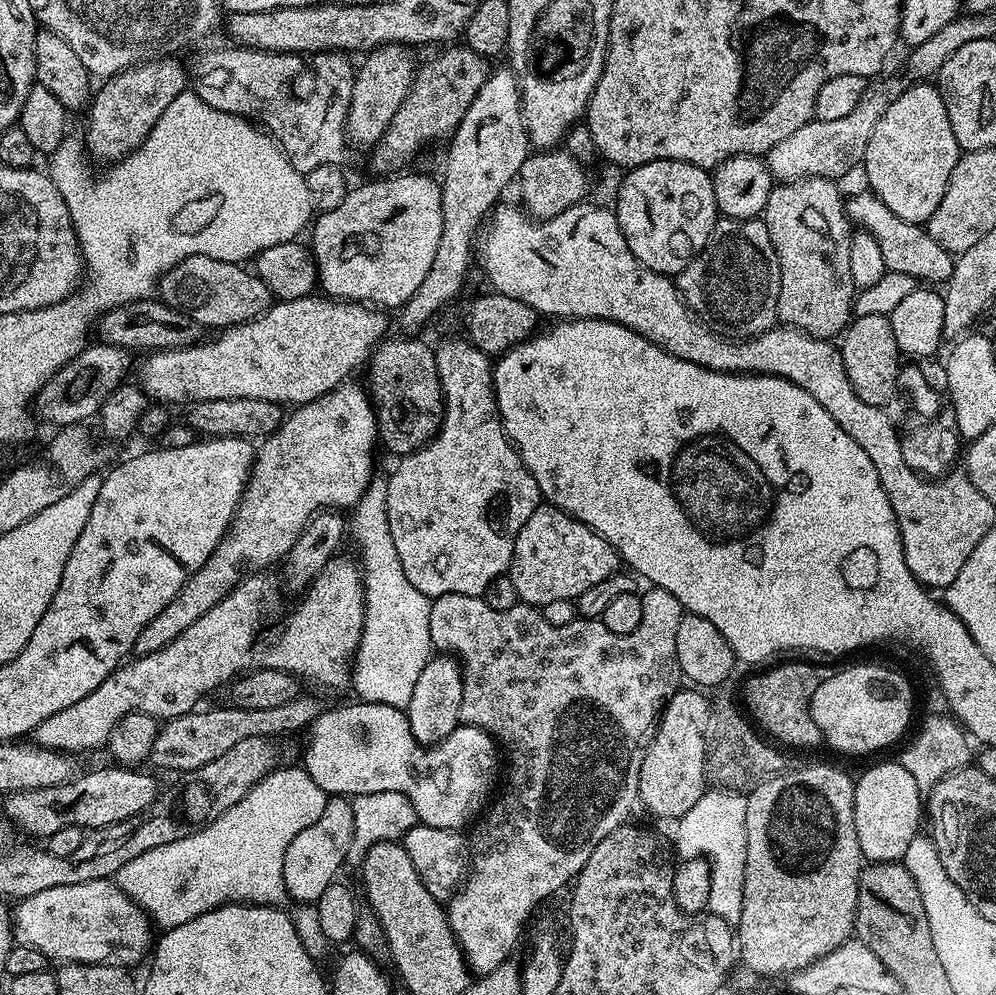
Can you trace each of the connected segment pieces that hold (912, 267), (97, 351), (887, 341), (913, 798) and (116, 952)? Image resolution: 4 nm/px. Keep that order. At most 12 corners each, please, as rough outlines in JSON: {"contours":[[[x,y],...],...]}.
{"contours":[[[871,190],[847,197],[848,219],[874,234],[885,269],[948,281],[953,253],[898,218]],[[89,343],[40,387],[34,412],[83,425],[129,379],[133,353]],[[856,316],[838,347],[854,394],[887,409],[902,353],[888,317]],[[898,762],[854,780],[868,862],[900,862],[921,831],[922,793]],[[111,879],[14,908],[15,943],[49,961],[124,968],[154,944]]]}

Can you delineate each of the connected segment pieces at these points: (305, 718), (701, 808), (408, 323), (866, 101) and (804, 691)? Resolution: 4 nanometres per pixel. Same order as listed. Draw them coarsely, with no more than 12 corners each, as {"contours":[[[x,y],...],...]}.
{"contours":[[[282,706],[193,710],[157,733],[151,763],[192,771],[250,737],[309,727],[324,711]],[[712,790],[676,828],[681,857],[712,865],[707,911],[739,925],[747,795]],[[511,67],[450,137],[442,238],[399,309],[419,333],[463,290],[474,241],[530,155]],[[873,79],[846,118],[814,118],[766,153],[773,181],[841,178],[906,87]],[[780,664],[744,684],[755,727],[785,749],[821,747],[812,695],[833,669]]]}

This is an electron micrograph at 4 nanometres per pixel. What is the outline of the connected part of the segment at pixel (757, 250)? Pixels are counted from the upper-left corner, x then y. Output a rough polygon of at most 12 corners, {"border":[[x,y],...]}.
{"border":[[717,219],[675,277],[729,338],[777,323],[780,267],[763,219]]}

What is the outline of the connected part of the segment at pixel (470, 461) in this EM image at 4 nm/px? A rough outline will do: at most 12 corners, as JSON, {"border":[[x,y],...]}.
{"border":[[435,345],[444,417],[387,477],[414,590],[483,597],[540,507],[494,364]]}

